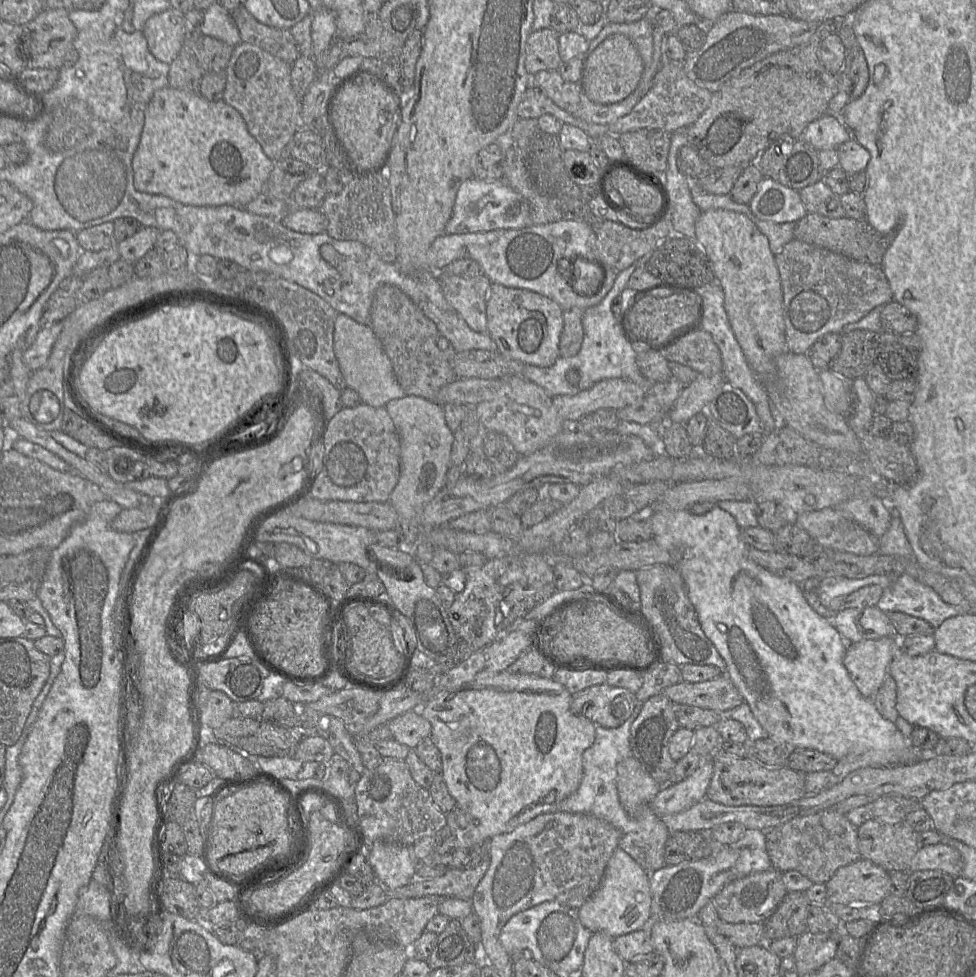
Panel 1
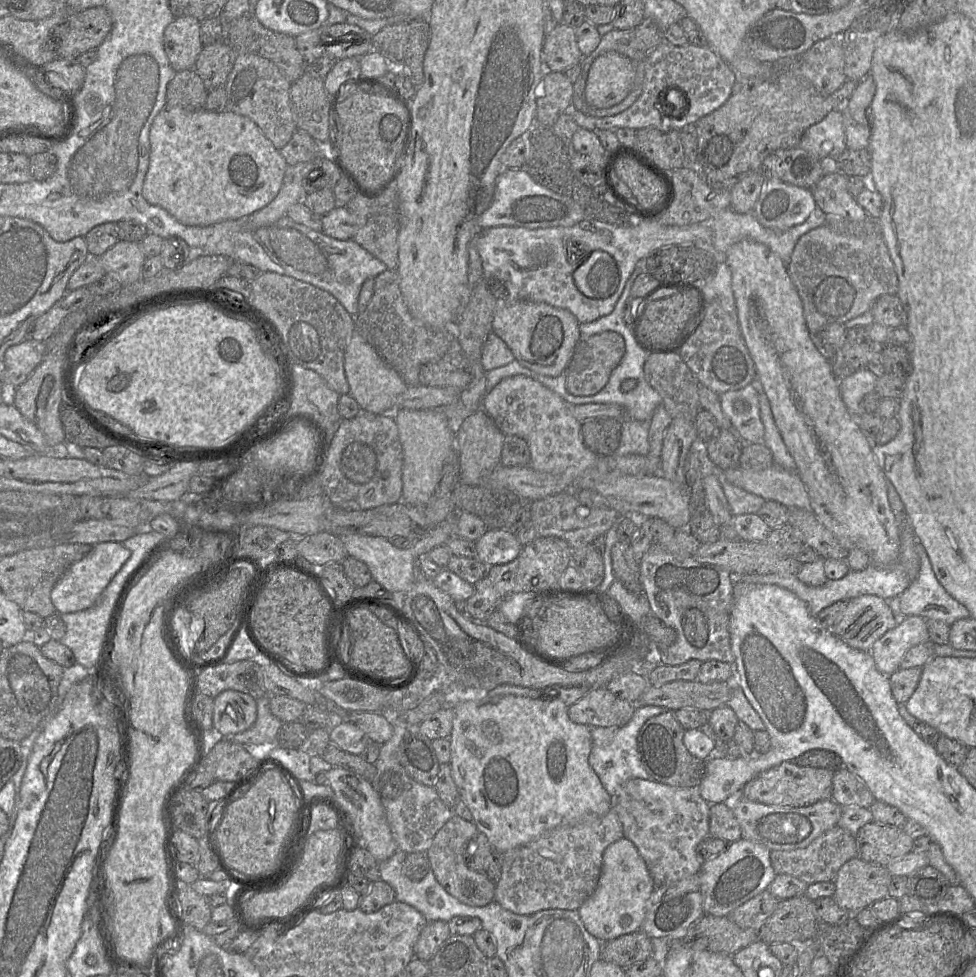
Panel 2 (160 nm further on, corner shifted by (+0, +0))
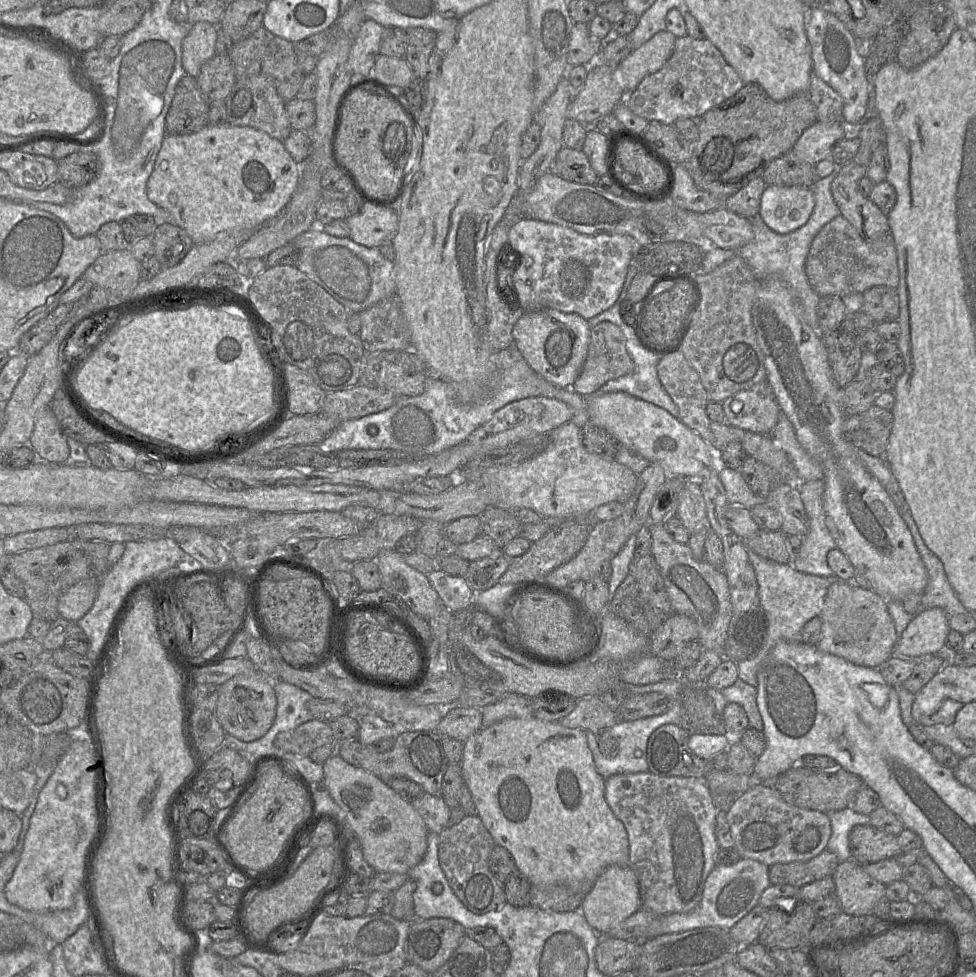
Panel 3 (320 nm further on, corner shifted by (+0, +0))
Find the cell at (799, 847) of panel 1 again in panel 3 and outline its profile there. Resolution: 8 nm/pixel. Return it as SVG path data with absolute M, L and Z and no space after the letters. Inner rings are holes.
M825 849L806 862L790 862L769 866L769 882L772 885L791 885L801 888L813 881L832 876L839 863L836 854Z

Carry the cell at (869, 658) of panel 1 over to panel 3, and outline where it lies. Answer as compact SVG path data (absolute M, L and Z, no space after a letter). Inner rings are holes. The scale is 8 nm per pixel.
M941 608L923 610L898 637L893 656L931 656L945 647L950 627Z

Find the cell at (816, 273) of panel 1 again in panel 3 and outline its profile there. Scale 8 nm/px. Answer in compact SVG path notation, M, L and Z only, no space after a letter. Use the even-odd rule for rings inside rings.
M839 215L827 223L813 239L805 262L805 272L810 286L820 297L862 294L872 287L897 290L899 268L893 236L888 233L876 241L865 240Z

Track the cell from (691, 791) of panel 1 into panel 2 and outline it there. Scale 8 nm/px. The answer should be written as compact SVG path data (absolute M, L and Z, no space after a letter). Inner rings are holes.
M614 804L605 815L585 816L575 824L548 830L535 840L503 853L494 901L519 915L545 909L578 910L598 884L604 851L622 837L624 832Z

